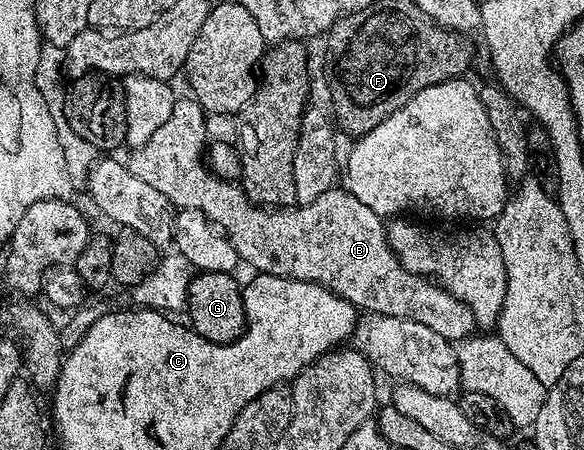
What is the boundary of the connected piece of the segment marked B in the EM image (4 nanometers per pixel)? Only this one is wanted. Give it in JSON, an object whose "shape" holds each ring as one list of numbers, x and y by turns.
{"shape":[[179,99,172,110,172,118,168,118,168,122,164,122,164,126,160,126,160,130,156,130,156,134,152,134,148,142,144,142,144,146,129,153,130,172,136,174,140,182,148,182,148,186,160,190,160,194,164,194,164,198,168,198,175,209,191,208,203,212,229,236,239,261,251,263,259,274,319,284,332,289,337,296,363,313,392,315,411,319,412,322,422,322,451,342,461,342,475,331,474,315,472,310,468,310,466,303,457,300,441,284,408,271,390,249,383,217,368,210,368,206,364,206,364,202,346,191,345,187,332,187,310,204,265,208,251,200,237,183,215,176,208,170,204,159,208,148,206,120,208,121,207,113,203,112,197,100]]}

